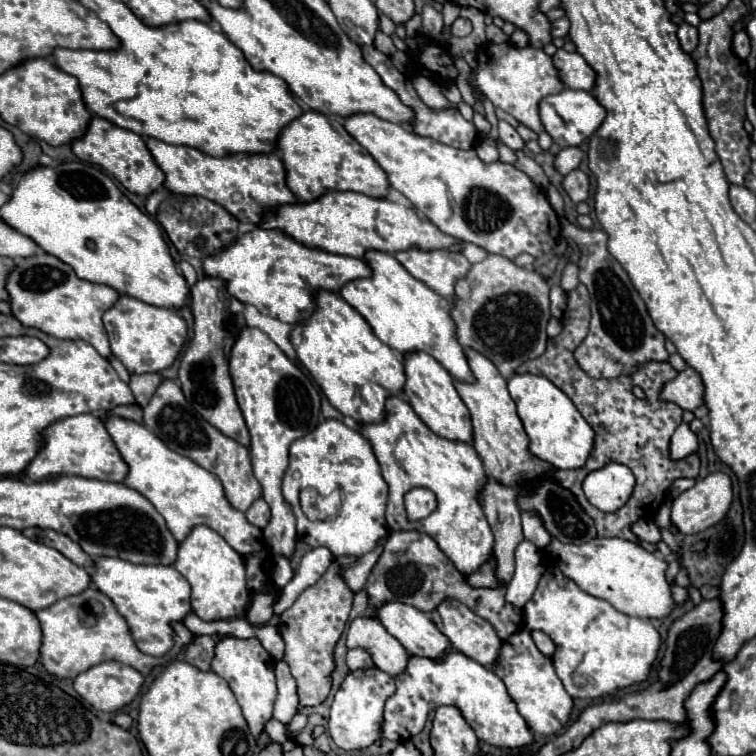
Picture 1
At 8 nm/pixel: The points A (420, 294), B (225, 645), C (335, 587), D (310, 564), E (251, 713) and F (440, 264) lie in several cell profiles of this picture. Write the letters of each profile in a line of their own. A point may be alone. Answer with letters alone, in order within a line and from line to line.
A
B E
C
D
F

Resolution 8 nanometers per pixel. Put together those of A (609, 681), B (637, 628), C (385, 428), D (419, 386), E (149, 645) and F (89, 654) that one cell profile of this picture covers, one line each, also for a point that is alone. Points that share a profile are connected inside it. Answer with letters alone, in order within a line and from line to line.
A B
C
D
E
F

